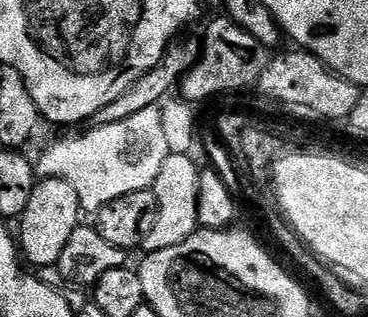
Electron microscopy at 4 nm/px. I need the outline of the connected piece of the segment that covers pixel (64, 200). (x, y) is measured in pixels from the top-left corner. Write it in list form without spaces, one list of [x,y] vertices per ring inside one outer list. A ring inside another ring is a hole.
[[[40,179],[35,185],[33,194],[29,197],[29,206],[25,206],[22,216],[18,217],[17,247],[22,259],[35,270],[58,265],[61,250],[69,243],[73,230],[80,227],[81,209],[77,190],[64,180]]]

